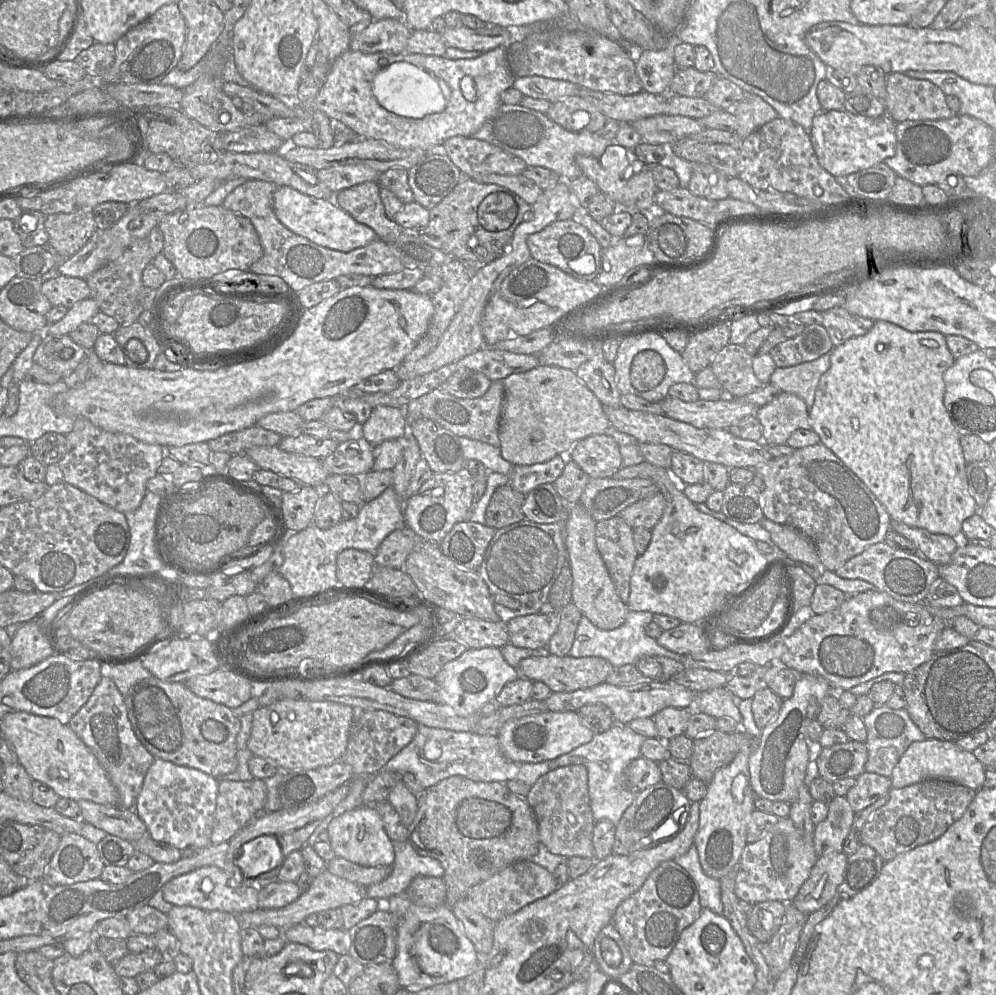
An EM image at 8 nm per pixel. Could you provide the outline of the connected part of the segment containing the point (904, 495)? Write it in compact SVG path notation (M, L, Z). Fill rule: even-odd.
M874 321L872 328L866 334L850 338L832 349L830 368L819 380L814 404L809 412L811 428L819 435L820 442L831 449L864 482L885 507L891 520L902 522L911 527L922 528L935 534L945 534L953 538L960 537L963 521L977 513L977 505L969 490L960 435L943 403L945 395L944 373L953 365L955 358L948 349L946 336L940 332L912 332L889 321Z

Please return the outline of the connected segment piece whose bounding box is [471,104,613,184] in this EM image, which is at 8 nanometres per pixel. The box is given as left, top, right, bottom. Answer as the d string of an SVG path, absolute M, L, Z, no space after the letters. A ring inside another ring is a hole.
M501 104L496 113L472 136L489 142L502 150L521 158L527 167L543 167L555 172L560 181L571 182L582 175L575 163L575 156L583 154L599 159L611 140L598 132L569 131L552 121L546 114L520 104Z

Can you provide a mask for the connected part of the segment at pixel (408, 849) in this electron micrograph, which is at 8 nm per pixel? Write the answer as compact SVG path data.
M392 841L395 859L392 873L378 884L367 888L367 898L387 901L390 897L403 894L410 882L417 876L442 877L441 863L432 857L419 855L410 842Z

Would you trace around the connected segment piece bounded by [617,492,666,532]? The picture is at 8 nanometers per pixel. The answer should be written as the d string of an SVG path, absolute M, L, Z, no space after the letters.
M658 492L623 509L617 516L620 516L633 529L642 527L652 532L662 518L665 507L664 496Z

